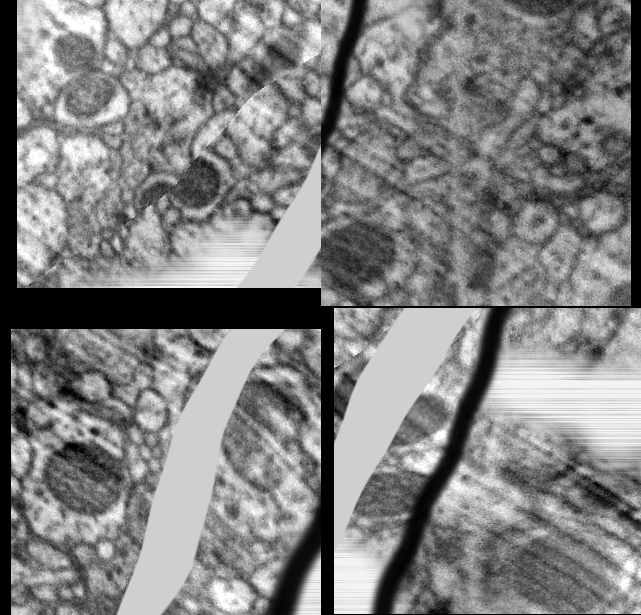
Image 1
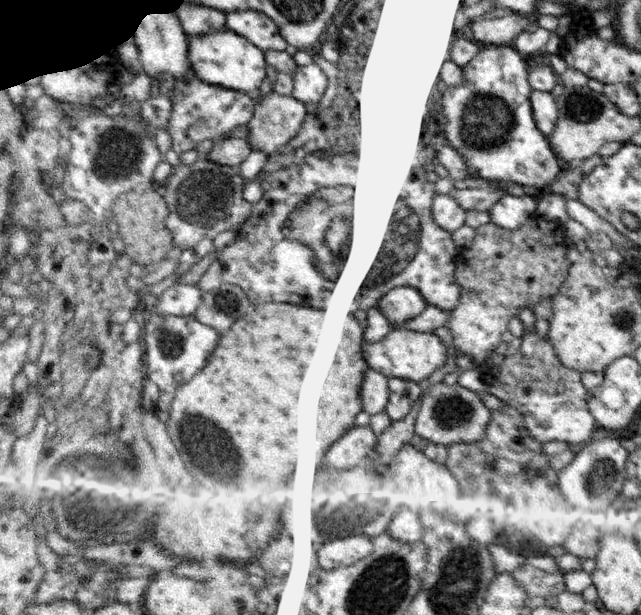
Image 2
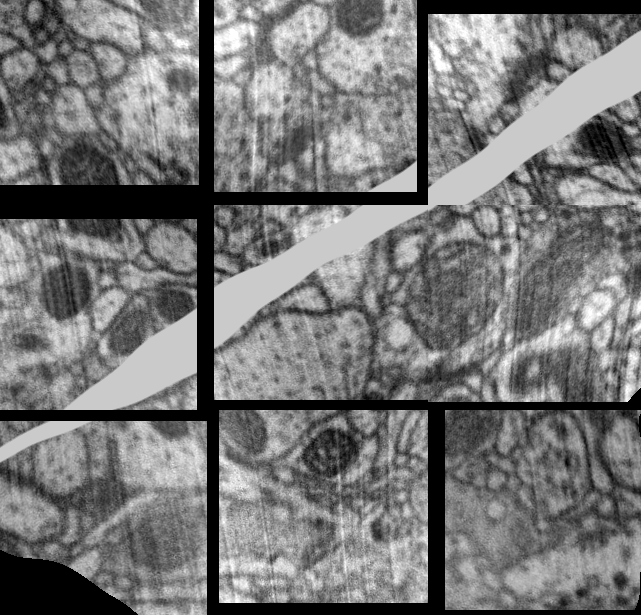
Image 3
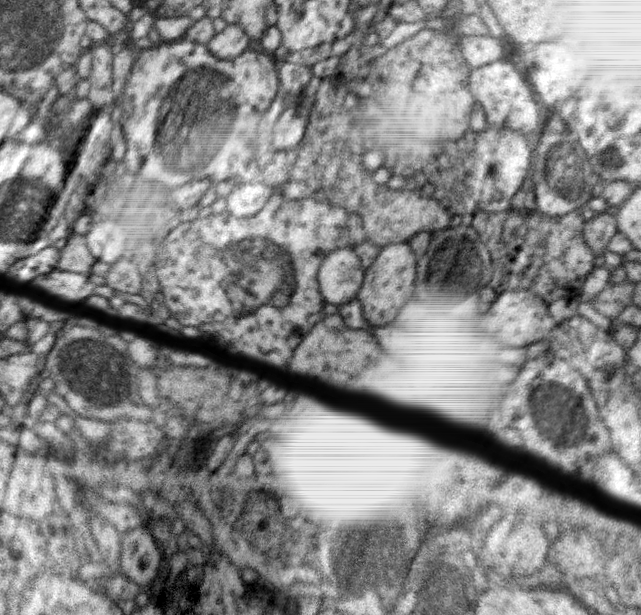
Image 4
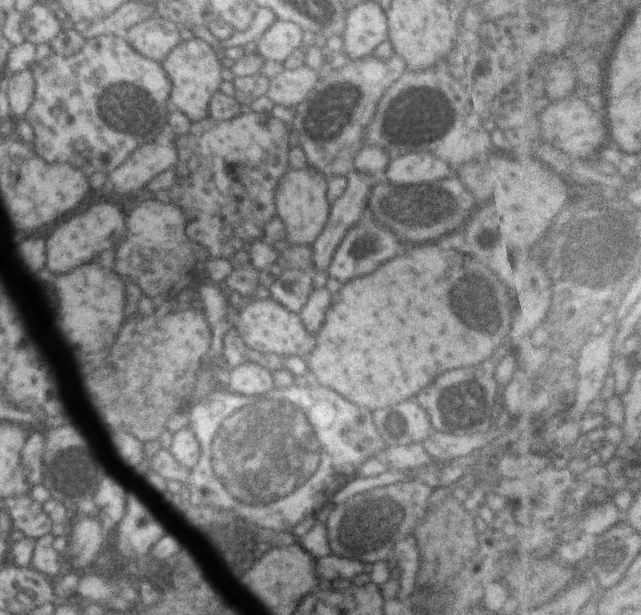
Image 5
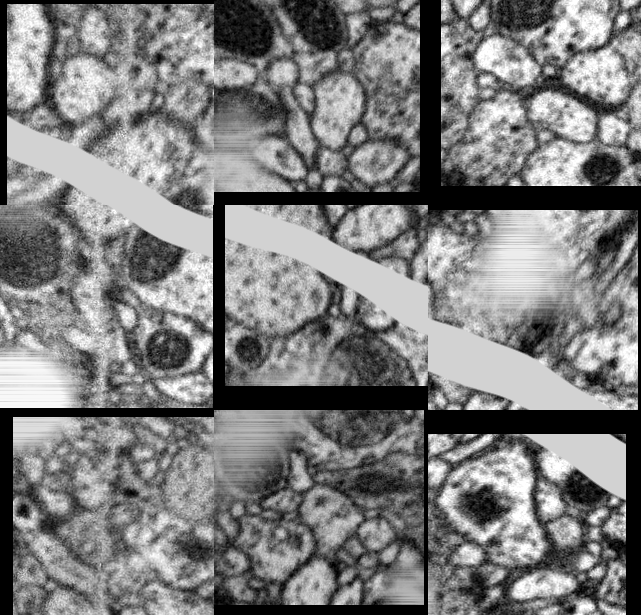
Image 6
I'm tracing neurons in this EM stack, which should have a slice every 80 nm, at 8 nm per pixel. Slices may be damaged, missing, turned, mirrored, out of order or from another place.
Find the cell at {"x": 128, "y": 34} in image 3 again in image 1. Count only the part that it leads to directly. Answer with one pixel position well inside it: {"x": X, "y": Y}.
{"x": 140, "y": 6}

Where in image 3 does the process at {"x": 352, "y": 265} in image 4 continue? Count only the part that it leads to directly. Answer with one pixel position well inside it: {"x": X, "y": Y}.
{"x": 408, "y": 248}

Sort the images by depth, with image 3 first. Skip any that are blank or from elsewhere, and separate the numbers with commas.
3, 5, 6, 2, 1, 4

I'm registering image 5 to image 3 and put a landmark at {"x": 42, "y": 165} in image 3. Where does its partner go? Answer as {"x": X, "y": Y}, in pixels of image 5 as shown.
{"x": 352, "y": 74}

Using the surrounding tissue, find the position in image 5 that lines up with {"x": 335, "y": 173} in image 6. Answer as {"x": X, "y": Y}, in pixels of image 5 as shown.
{"x": 294, "y": 263}

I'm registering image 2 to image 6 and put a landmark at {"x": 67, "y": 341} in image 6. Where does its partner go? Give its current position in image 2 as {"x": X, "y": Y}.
{"x": 87, "y": 385}

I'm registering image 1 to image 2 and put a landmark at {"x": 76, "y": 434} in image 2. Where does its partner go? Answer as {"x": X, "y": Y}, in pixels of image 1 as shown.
{"x": 524, "y": 28}

